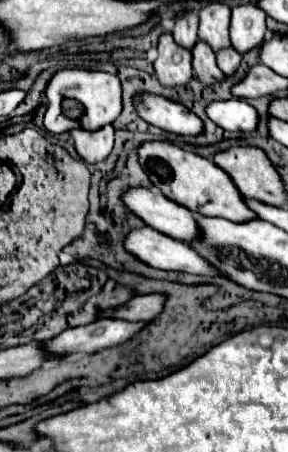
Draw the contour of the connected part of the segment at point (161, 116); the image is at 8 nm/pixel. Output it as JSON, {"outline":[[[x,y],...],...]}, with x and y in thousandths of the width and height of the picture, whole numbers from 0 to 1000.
{"outline":[[[493,208],[472,217],[465,230],[479,239],[479,252],[528,279],[549,279],[618,301],[708,296],[708,270],[674,248],[660,248],[646,235],[618,226],[590,226],[563,212]]]}

